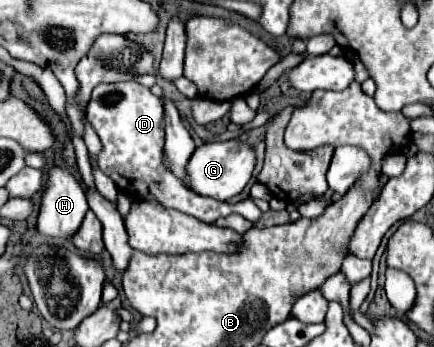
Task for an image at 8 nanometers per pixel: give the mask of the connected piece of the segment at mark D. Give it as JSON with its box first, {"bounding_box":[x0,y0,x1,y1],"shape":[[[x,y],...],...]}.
{"bounding_box":[87,80,261,222],"shape":[[[131,80],[125,84],[99,84],[91,100],[87,104],[87,120],[97,132],[103,150],[99,154],[99,170],[107,174],[115,186],[125,192],[133,200],[155,200],[165,208],[175,208],[183,214],[188,214],[215,222],[219,216],[241,214],[243,218],[255,222],[261,216],[261,210],[253,204],[253,200],[243,200],[239,204],[221,202],[207,196],[197,196],[187,190],[171,172],[165,170],[163,164],[163,144],[165,144],[165,108],[163,98],[155,96],[147,86]]]}

